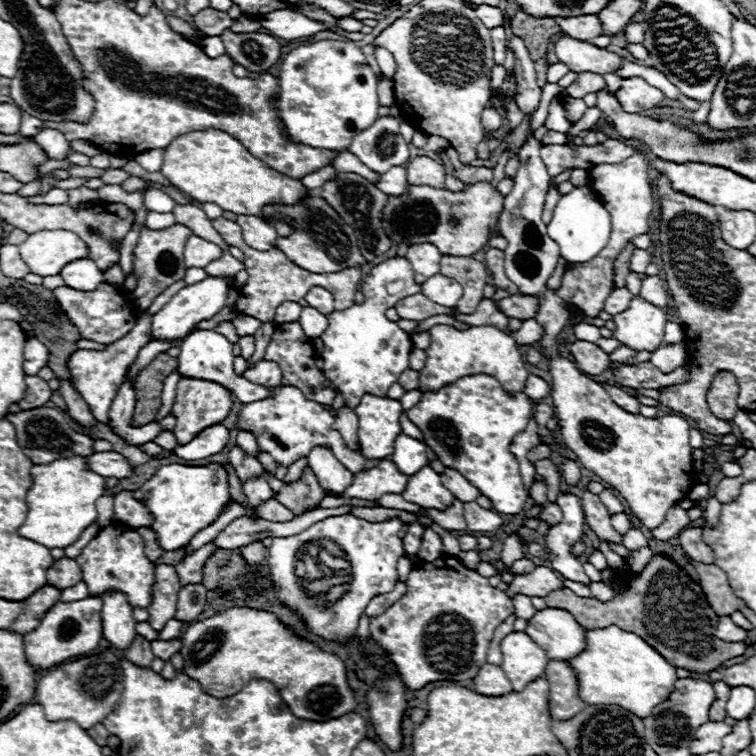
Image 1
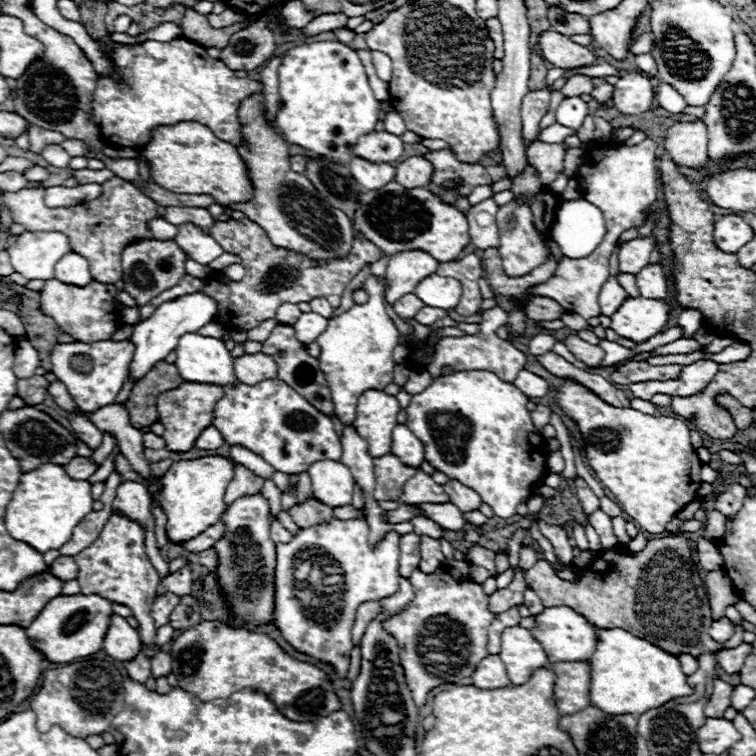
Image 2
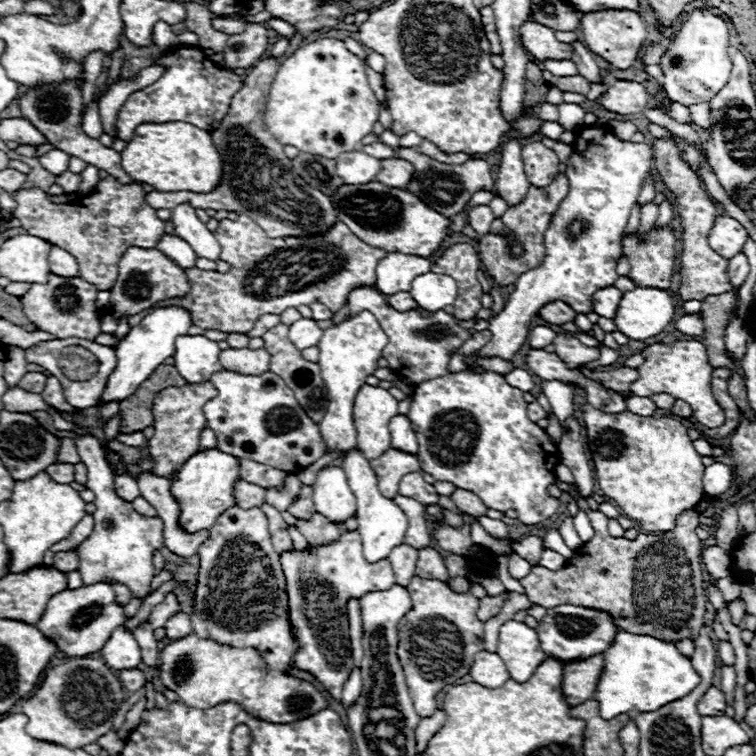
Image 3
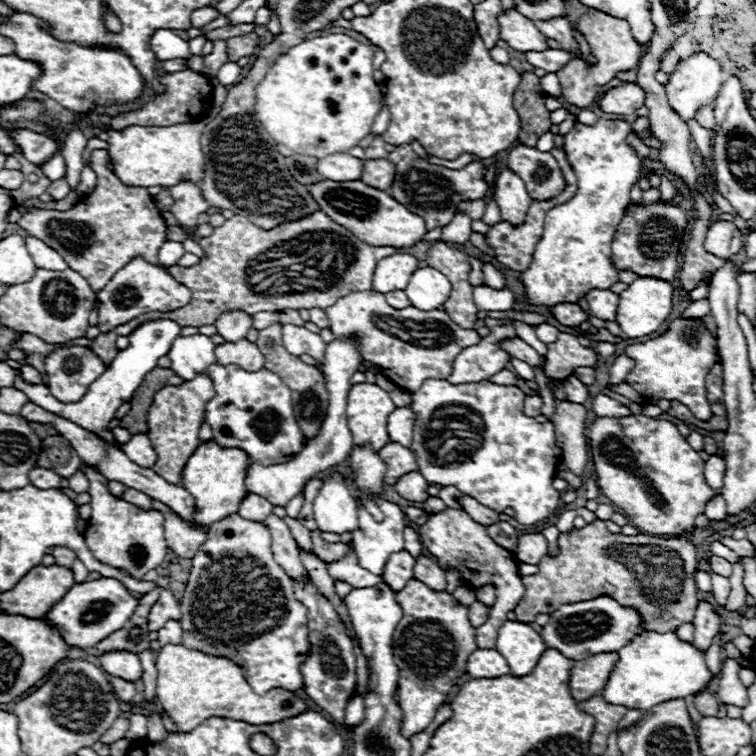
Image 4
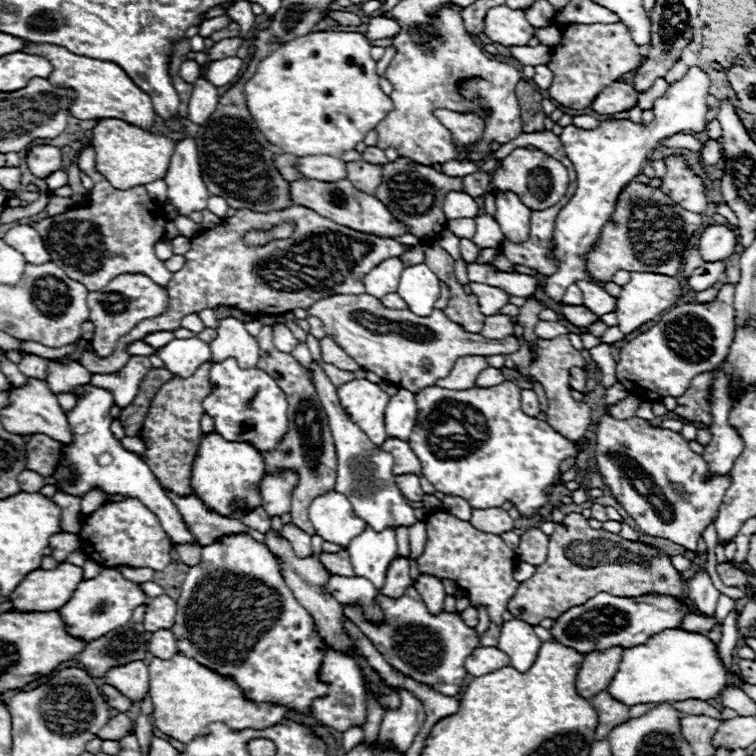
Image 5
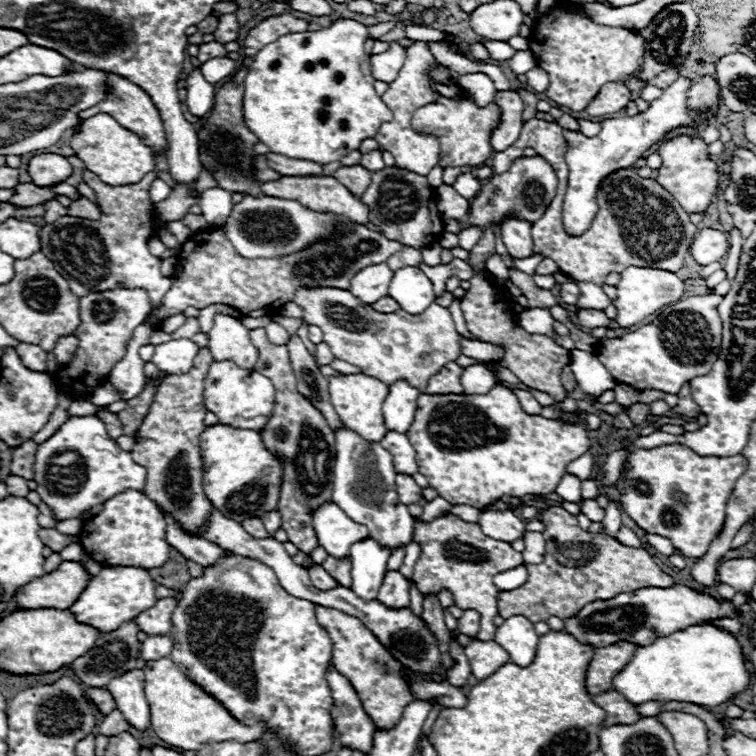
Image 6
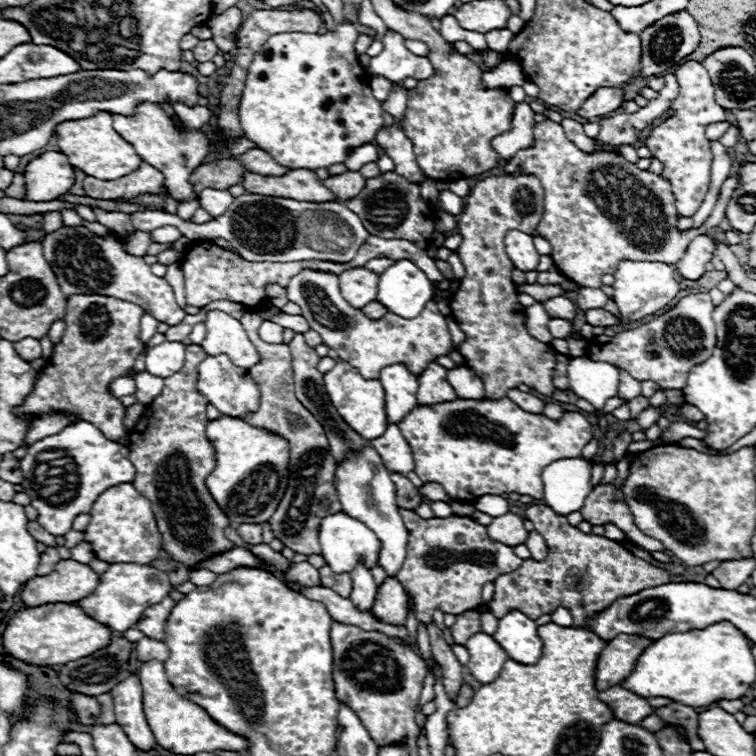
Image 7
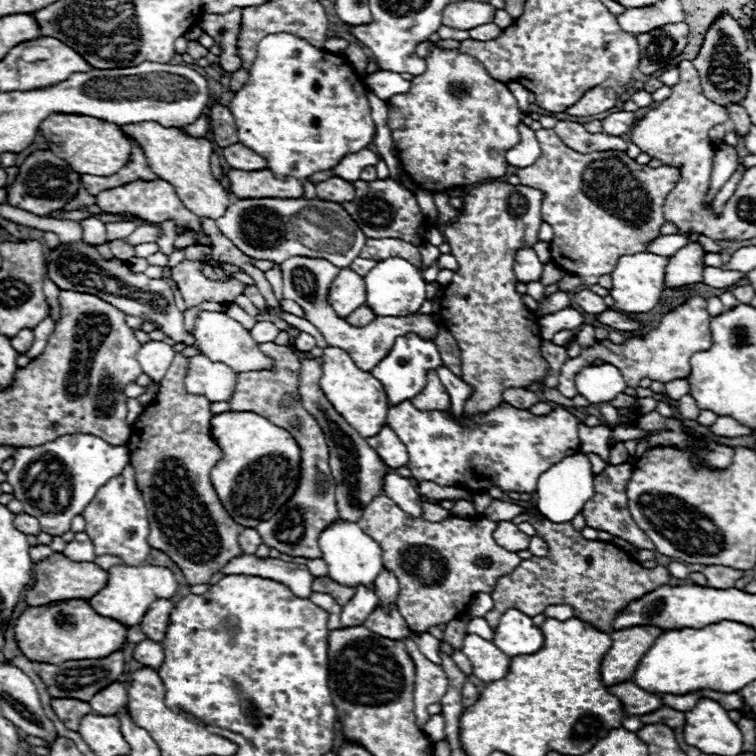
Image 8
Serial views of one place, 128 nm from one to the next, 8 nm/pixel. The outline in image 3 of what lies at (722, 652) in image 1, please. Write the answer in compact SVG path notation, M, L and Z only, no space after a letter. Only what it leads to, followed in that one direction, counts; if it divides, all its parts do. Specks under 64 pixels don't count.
M578 496L578 506L586 508L590 522L596 530L594 538L584 544L574 558L568 560L568 564L554 572L542 566L532 566L528 576L520 580L520 584L526 588L526 594L532 604L540 604L544 608L554 608L560 604L574 604L594 610L604 610L612 616L614 624L620 630L634 632L634 634L646 634L656 636L664 642L676 644L678 640L690 638L696 640L700 634L700 628L704 626L704 604L706 604L706 592L704 592L704 580L702 580L702 564L700 564L700 538L696 536L694 528L698 522L698 512L694 508L682 512L676 520L674 530L668 530L660 536L640 534L636 540L626 538L614 538L608 534L608 516L602 512L592 512L582 496Z

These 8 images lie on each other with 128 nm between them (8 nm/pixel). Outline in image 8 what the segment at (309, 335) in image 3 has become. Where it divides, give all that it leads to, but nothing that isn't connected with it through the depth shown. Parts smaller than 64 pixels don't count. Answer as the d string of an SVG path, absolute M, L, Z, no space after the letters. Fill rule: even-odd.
M256 322L256 326L250 330L252 338L258 342L258 344L264 344L264 342L274 342L276 336L278 336L278 328L272 324L272 322ZM382 568L382 572L376 576L376 596L380 598L378 602L382 606L384 604L392 604L398 598L398 580L386 568Z

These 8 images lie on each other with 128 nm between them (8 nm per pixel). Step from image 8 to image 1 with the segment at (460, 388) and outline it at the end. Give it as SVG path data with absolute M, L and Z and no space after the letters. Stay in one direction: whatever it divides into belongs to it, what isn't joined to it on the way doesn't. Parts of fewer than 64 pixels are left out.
M530 374L528 380L526 380L524 392L526 392L526 396L528 396L530 400L540 400L540 398L546 398L546 396L550 394L550 386L548 386L546 380Z

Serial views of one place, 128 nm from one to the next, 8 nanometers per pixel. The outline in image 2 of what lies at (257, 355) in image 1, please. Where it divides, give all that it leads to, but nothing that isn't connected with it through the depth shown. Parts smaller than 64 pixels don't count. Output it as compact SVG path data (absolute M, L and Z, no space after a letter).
M272 318L272 320L264 320L262 324L258 324L256 328L252 328L252 330L248 332L248 340L254 340L254 342L264 342L276 326L278 326L278 322L276 322L274 318Z

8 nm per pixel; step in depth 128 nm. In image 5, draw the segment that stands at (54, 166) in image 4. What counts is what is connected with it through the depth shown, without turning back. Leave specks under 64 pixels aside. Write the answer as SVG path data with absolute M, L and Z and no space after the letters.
M56 170L56 172L52 172L52 174L46 178L46 184L48 184L48 188L52 188L52 190L64 186L66 182L68 182L68 176L66 176L64 170Z

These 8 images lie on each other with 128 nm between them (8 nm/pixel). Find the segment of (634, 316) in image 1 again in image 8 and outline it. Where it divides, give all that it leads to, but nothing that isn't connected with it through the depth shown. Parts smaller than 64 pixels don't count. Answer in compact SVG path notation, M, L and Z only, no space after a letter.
M634 254L634 256L622 256L614 268L612 276L612 290L610 296L616 302L616 308L628 314L642 314L642 312L650 312L662 298L664 292L664 274L666 274L666 264L668 258L658 256L658 254Z

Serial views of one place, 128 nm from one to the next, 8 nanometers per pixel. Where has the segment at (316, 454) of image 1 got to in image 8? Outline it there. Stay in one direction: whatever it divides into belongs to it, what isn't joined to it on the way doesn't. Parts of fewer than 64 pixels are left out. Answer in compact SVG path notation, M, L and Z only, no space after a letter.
M332 522L322 534L320 534L320 550L322 560L328 564L328 576L340 584L356 586L356 584L368 584L368 588L374 584L376 574L382 568L382 548L376 540L372 540L356 522Z

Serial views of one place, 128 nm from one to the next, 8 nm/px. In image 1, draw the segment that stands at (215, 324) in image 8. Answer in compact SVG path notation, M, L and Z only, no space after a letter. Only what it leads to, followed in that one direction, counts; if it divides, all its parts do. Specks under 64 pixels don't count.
M262 360L256 366L248 368L244 372L244 376L248 380L252 380L254 384L268 384L268 388L282 384L282 370L280 370L280 366L276 362L268 362L268 360Z

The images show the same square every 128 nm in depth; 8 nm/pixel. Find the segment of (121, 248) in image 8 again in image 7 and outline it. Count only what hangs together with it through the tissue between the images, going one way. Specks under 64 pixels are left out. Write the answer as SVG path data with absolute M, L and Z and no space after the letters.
M134 232L132 236L128 236L128 252L132 252L132 254L136 254L136 256L144 256L146 254L146 250L148 250L148 246L152 244L154 240L150 238L150 234L148 232Z

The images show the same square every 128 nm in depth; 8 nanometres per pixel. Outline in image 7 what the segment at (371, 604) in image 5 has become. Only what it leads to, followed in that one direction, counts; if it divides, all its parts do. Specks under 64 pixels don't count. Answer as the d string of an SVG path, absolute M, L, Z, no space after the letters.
M308 562L294 564L294 568L288 572L288 578L298 580L304 586L318 586L320 584L320 572L318 572L318 568L314 568Z

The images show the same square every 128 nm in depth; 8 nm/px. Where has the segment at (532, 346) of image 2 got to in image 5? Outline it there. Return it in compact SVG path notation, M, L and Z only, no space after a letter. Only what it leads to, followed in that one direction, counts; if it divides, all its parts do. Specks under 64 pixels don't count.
M540 320L536 324L536 336L538 338L556 338L560 334L568 334L568 330L558 324L558 322L546 322L546 320Z

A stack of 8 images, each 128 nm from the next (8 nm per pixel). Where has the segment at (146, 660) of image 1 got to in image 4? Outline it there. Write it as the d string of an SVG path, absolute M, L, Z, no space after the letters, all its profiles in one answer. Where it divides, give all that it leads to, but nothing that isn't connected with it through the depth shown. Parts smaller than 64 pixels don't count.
M110 676L108 680L112 680L112 688L116 688L116 696L120 696L120 700L130 702L134 698L134 694L136 694L134 682L128 682L124 678L114 678L114 676Z

